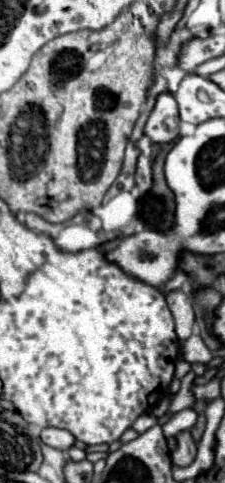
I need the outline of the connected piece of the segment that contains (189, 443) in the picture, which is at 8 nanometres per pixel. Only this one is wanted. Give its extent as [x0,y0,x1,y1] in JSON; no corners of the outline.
[173,432,197,466]

